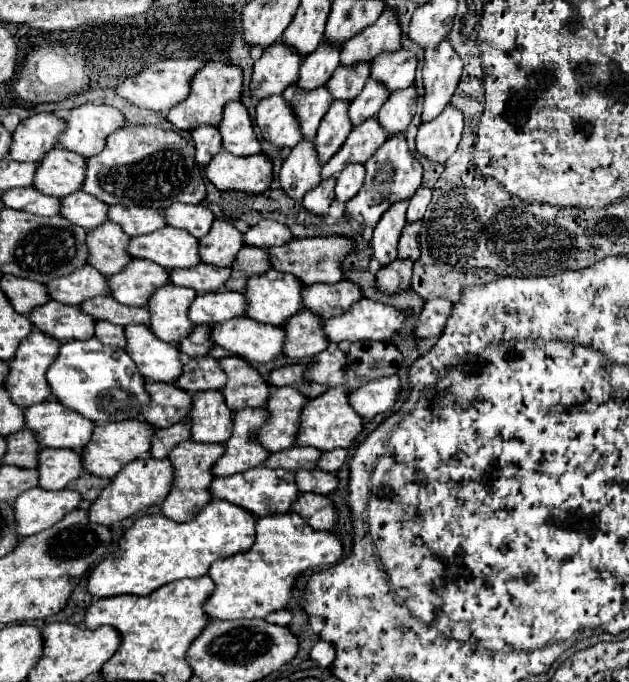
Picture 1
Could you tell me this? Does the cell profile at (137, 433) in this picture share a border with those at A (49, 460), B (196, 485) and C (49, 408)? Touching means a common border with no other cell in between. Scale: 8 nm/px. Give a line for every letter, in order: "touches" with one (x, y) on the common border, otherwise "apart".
A: touches (80, 461)
B: apart
C: touches (89, 436)

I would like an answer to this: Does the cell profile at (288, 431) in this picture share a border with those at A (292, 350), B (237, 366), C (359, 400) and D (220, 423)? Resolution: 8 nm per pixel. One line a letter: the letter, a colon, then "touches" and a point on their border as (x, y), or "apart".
A: apart
B: touches (268, 396)
C: apart
D: apart

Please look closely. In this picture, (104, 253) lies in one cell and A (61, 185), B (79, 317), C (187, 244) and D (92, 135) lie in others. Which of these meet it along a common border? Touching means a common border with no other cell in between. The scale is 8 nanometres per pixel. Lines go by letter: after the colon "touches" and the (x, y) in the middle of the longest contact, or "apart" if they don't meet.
A: apart
B: apart
C: touches (126, 249)
D: apart

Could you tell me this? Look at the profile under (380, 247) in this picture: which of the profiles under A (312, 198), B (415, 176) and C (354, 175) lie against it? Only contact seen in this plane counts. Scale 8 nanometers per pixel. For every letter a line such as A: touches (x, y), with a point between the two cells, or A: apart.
A: apart
B: touches (387, 210)
C: apart

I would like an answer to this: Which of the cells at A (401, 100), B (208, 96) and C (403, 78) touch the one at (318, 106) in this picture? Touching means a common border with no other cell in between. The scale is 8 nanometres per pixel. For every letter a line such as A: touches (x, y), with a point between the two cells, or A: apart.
A: apart
B: apart
C: apart

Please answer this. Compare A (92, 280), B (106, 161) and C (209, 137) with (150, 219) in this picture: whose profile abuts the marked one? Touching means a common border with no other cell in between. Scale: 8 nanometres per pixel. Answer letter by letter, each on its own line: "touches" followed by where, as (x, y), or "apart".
A: apart
B: touches (135, 206)
C: apart

